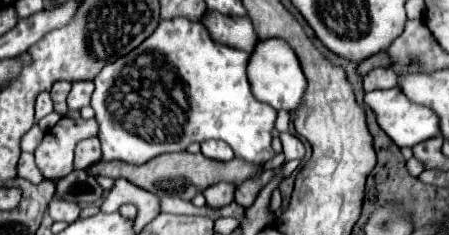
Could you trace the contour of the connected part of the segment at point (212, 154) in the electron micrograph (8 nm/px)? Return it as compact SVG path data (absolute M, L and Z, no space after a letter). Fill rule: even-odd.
M206 140L202 144L202 154L206 158L212 158L212 160L220 160L220 162L228 162L234 158L234 152L232 148L226 144L226 142L220 142L220 140Z

